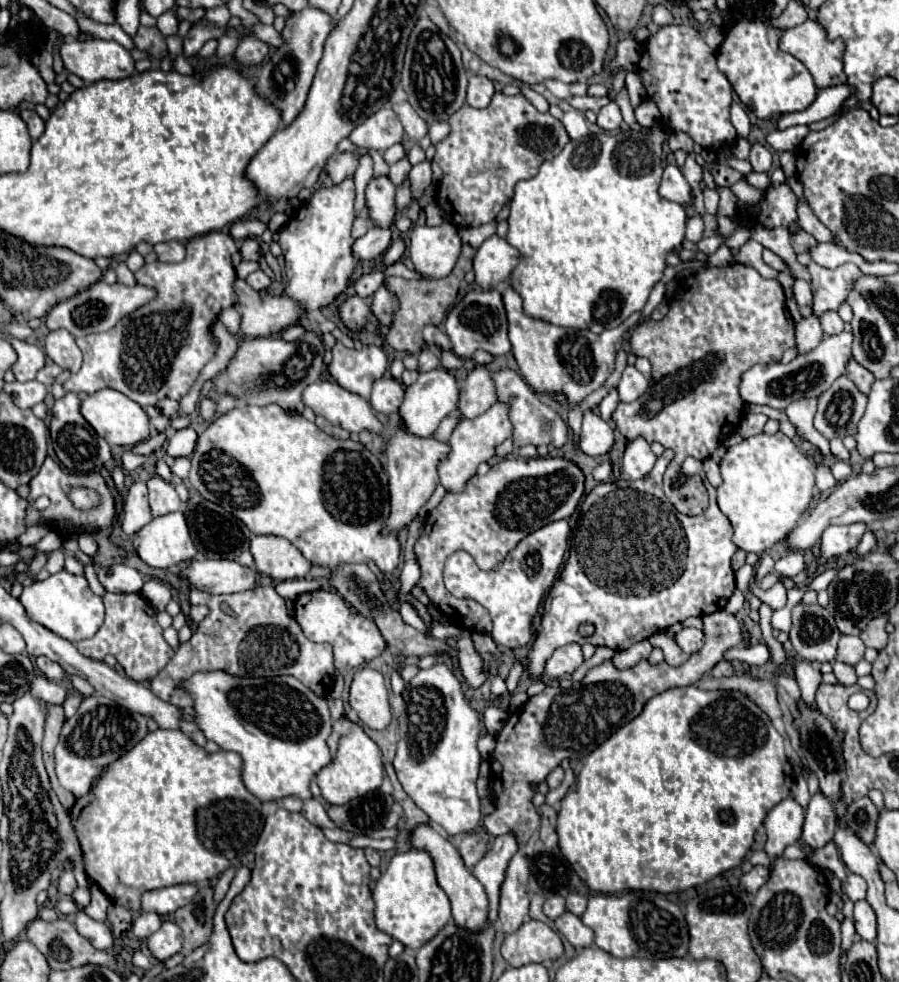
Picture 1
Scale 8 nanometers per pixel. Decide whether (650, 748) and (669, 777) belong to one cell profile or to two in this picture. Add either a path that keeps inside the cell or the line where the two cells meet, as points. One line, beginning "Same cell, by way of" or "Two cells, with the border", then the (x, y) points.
Same cell, by way of (659, 743), (664, 751)

